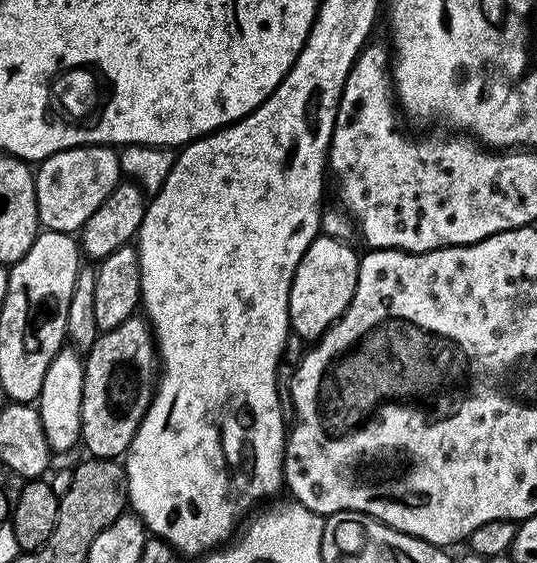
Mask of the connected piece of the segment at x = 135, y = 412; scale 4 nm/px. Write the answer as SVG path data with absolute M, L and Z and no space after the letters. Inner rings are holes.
M134 316L123 320L115 328L98 333L95 344L84 355L83 412L81 413L81 440L85 454L94 458L120 459L129 449L131 440L153 399L155 379L159 374L159 355L155 335L146 319Z

